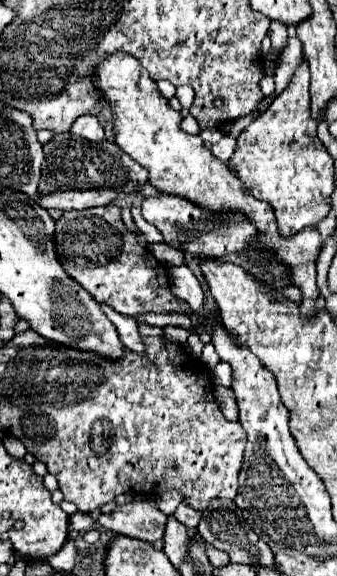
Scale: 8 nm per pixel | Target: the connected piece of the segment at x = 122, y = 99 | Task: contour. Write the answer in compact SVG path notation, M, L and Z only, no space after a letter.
M113 52L105 56L93 68L95 88L103 94L105 104L113 114L113 136L123 152L135 158L143 168L149 170L149 184L165 194L183 196L207 210L227 210L239 208L243 210L259 230L259 246L277 254L277 258L291 268L291 282L303 290L303 302L299 304L303 316L311 316L317 312L315 298L319 296L315 284L315 266L321 252L321 234L315 226L303 228L291 238L283 238L277 230L275 214L267 202L253 198L249 190L243 190L243 184L225 162L213 156L209 148L205 148L201 136L191 136L181 130L181 112L175 112L169 106L169 100L157 90L157 84L151 80L147 70L139 64L137 58L125 52Z

